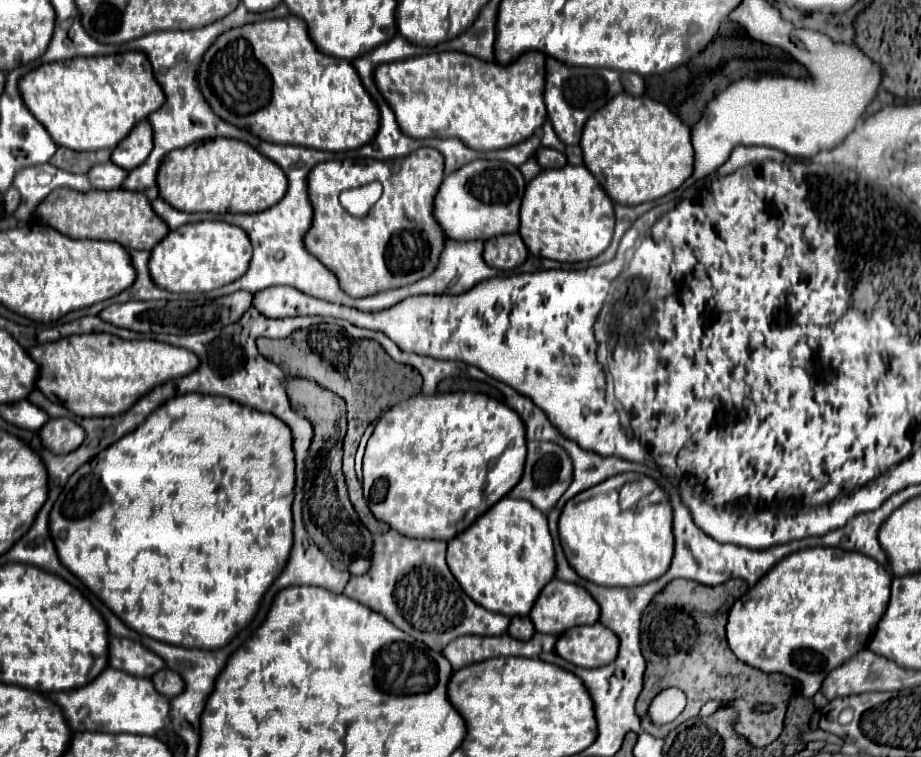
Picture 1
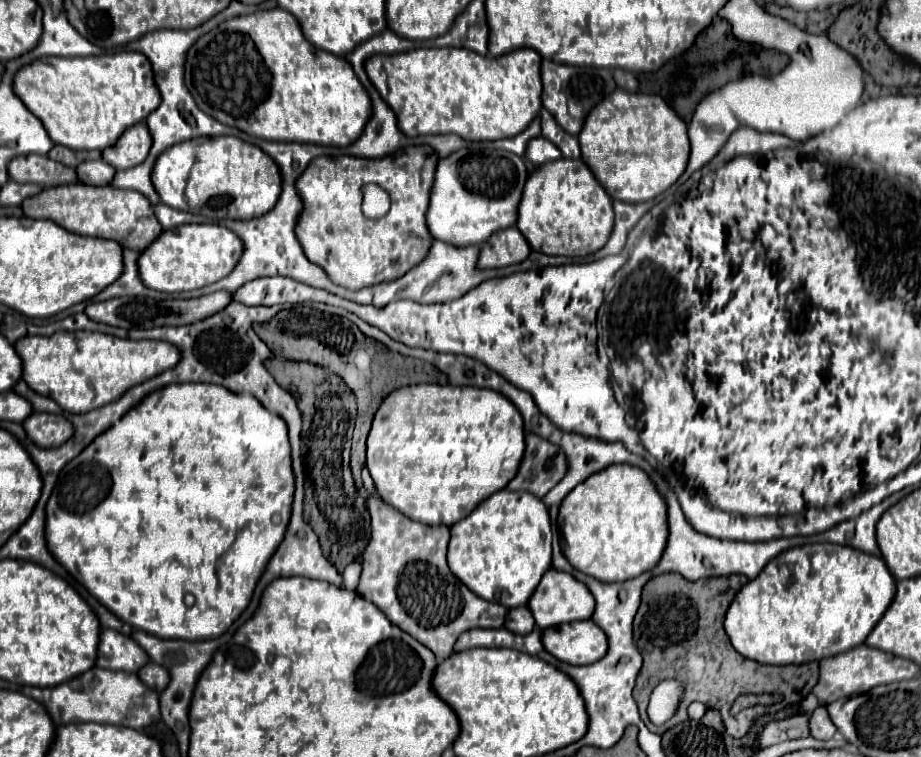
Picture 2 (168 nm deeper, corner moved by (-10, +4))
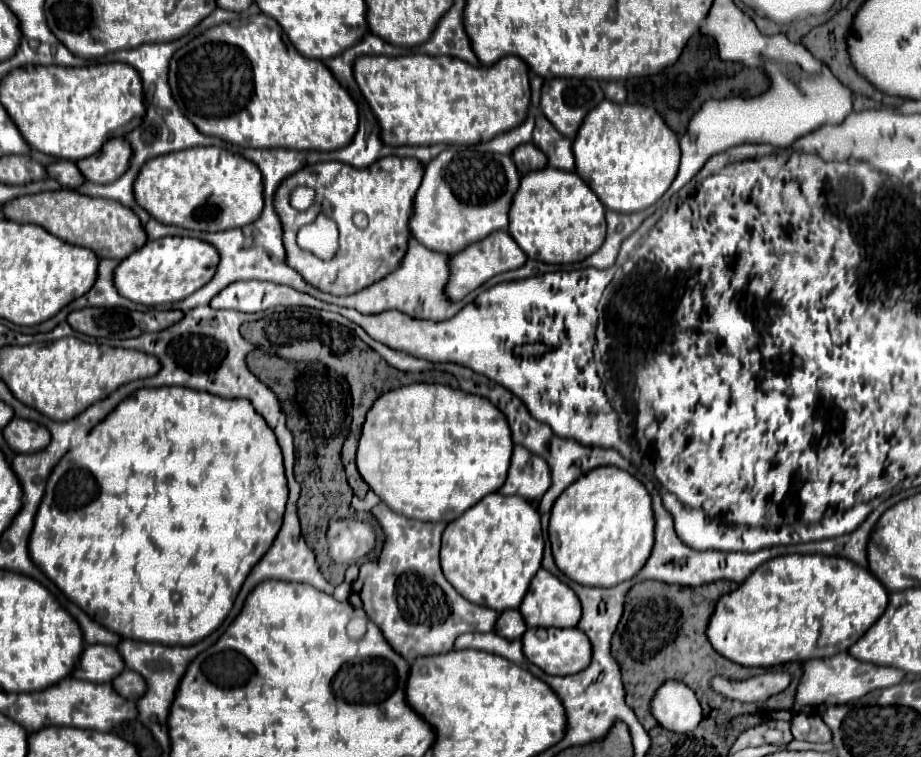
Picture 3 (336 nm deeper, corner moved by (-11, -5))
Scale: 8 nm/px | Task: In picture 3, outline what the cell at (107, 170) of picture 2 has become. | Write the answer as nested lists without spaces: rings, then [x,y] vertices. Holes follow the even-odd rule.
[[[58,160],[54,164],[46,166],[46,174],[48,178],[56,178],[60,182],[62,188],[78,188],[80,184],[84,184],[84,176],[78,174],[76,164],[74,162],[66,162],[66,160]]]

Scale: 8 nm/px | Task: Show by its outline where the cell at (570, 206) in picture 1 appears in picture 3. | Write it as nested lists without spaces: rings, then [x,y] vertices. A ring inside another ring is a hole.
[[[546,166],[520,178],[510,206],[508,232],[528,258],[548,264],[580,262],[594,254],[604,242],[604,206],[576,172]]]

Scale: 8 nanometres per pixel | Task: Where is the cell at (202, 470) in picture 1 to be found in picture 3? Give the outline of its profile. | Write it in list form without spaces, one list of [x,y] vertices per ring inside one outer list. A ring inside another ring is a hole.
[[[140,388],[124,398],[100,424],[96,424],[86,438],[72,444],[70,450],[52,468],[42,502],[36,512],[36,522],[28,538],[28,552],[32,562],[64,592],[68,600],[80,606],[94,622],[116,632],[122,638],[144,642],[200,642],[214,632],[228,616],[234,598],[248,576],[250,568],[274,542],[284,506],[288,500],[288,486],[284,476],[282,452],[272,430],[260,418],[246,398],[220,398],[192,388]]]

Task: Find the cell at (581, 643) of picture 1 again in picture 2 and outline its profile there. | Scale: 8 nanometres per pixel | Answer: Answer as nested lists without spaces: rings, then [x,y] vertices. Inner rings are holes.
[[[589,619],[545,629],[543,645],[563,663],[589,665],[607,655],[609,637]]]

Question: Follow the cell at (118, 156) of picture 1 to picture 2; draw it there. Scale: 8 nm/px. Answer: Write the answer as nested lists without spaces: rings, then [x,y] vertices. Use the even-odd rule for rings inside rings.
[[[139,123],[127,129],[127,133],[123,133],[123,137],[119,137],[111,149],[105,149],[103,159],[115,169],[131,169],[147,159],[151,143],[153,139],[147,125]]]

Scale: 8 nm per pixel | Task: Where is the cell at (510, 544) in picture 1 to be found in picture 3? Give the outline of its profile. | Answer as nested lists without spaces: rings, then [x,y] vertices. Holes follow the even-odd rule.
[[[492,492],[468,508],[442,532],[440,564],[446,580],[470,602],[496,612],[518,608],[532,574],[540,568],[544,536],[536,508],[520,496]]]

